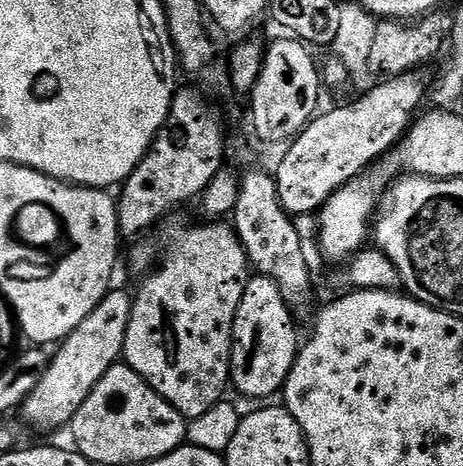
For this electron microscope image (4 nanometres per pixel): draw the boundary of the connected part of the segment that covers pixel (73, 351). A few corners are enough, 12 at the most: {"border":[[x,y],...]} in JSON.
{"border":[[108,295],[55,348],[22,412],[67,428],[121,362],[133,296]]}

